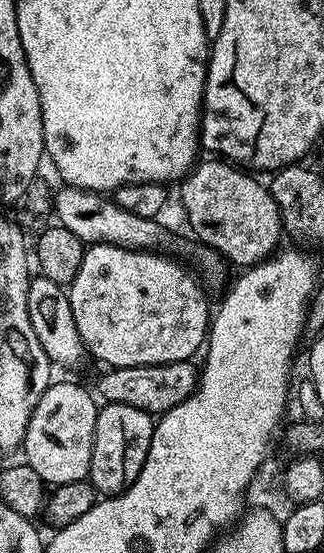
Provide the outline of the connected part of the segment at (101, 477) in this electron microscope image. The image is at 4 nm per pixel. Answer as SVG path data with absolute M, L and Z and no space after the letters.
M103 403L99 407L88 477L99 493L117 494L133 484L148 458L155 423L155 417L144 410L136 410L136 406Z

